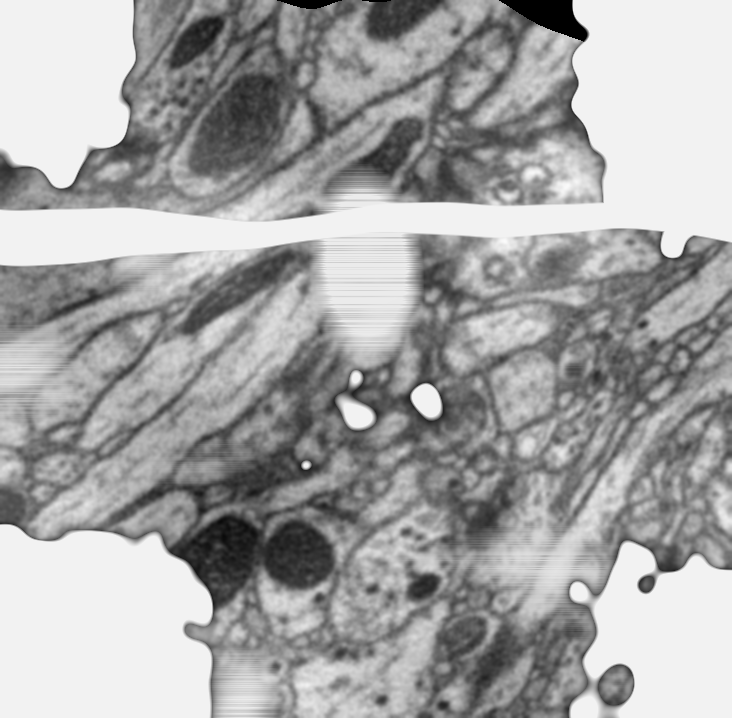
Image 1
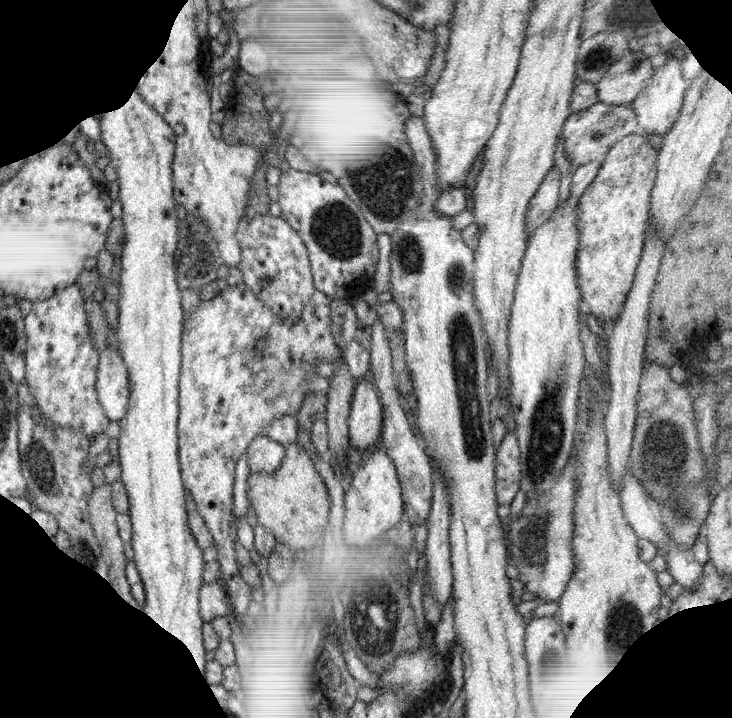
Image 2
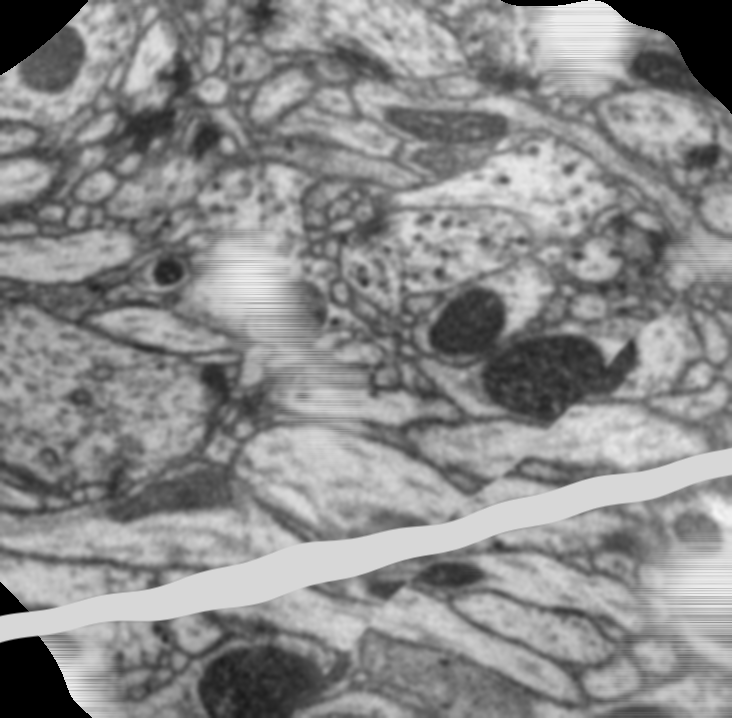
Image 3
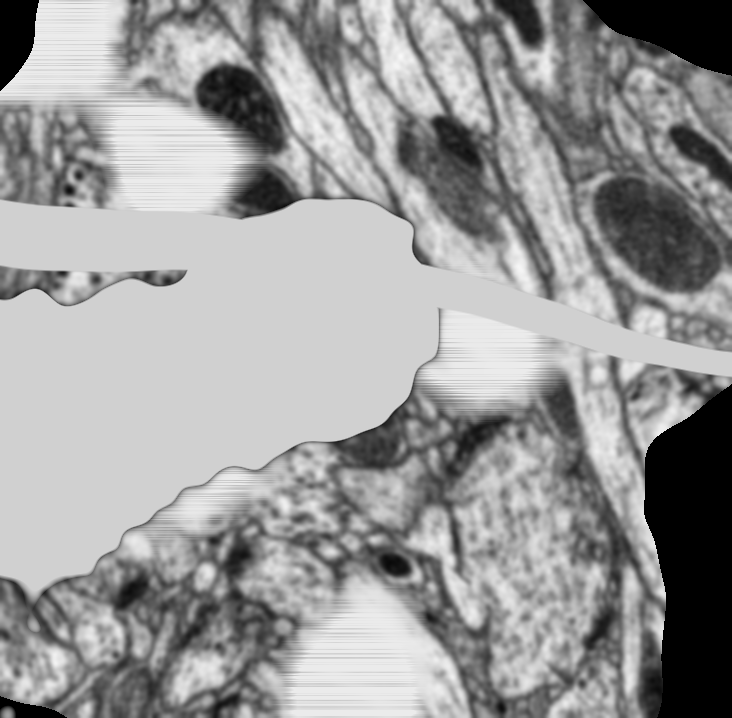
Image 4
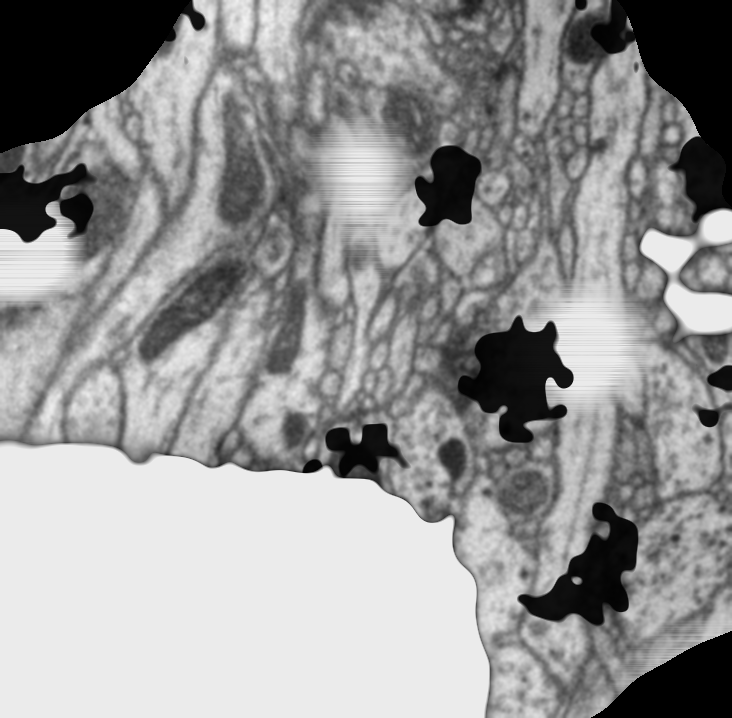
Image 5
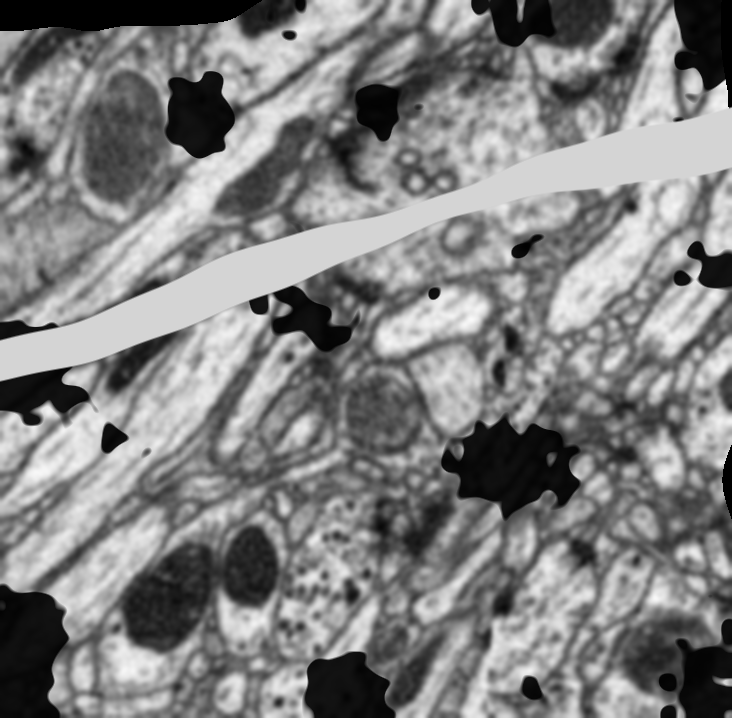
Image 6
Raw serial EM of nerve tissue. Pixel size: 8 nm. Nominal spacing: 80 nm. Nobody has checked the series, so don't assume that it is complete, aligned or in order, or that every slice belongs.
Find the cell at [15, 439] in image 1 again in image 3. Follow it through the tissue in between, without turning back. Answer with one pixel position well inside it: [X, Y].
[614, 677]

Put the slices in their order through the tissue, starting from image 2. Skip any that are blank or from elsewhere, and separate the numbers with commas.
2, 5, 1, 6, 3, 4

